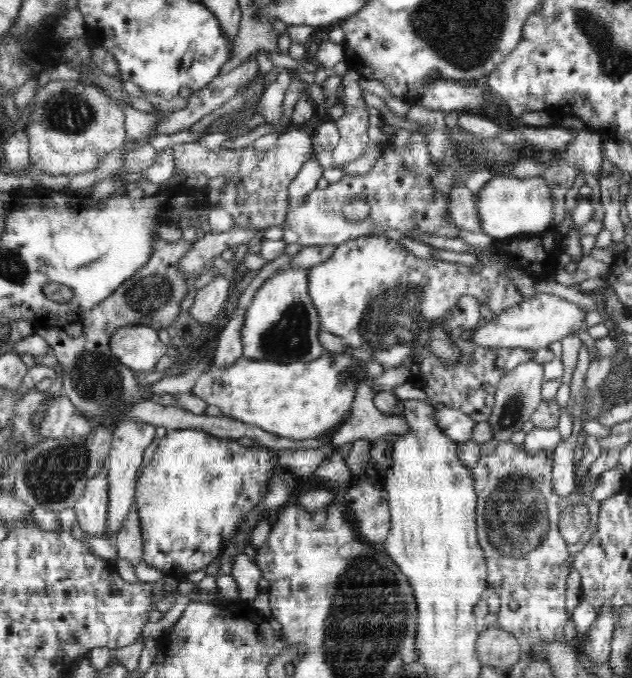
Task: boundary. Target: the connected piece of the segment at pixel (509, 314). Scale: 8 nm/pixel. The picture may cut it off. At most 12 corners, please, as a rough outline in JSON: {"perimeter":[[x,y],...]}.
{"perimeter":[[554,294],[525,297],[470,341],[536,352],[572,336],[586,311]]}

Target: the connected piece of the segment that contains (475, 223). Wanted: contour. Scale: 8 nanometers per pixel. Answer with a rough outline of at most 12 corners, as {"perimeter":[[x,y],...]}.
{"perimeter":[[464,184],[449,192],[455,225],[483,232],[475,195]]}

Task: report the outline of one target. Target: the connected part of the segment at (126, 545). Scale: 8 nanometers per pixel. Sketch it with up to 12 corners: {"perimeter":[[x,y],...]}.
{"perimeter":[[132,504],[116,536],[118,557],[143,559],[139,513]]}

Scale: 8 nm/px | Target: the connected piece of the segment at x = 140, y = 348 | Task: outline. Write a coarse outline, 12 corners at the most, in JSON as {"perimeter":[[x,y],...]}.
{"perimeter":[[144,325],[123,326],[110,351],[133,371],[152,371],[168,347]]}

